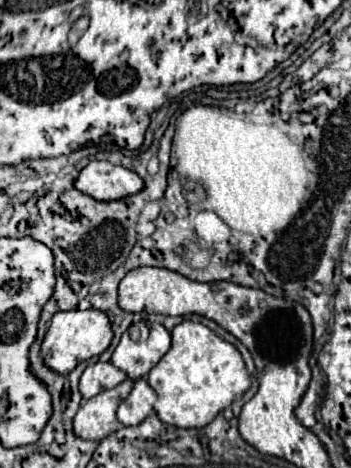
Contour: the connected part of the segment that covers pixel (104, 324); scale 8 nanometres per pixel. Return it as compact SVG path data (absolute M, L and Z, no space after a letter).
M68 310L68 312L58 312L54 314L50 328L44 336L42 342L42 360L44 364L54 370L56 374L70 374L80 362L92 358L92 356L100 356L112 342L112 328L110 328L110 320L106 314L102 314L100 310Z

